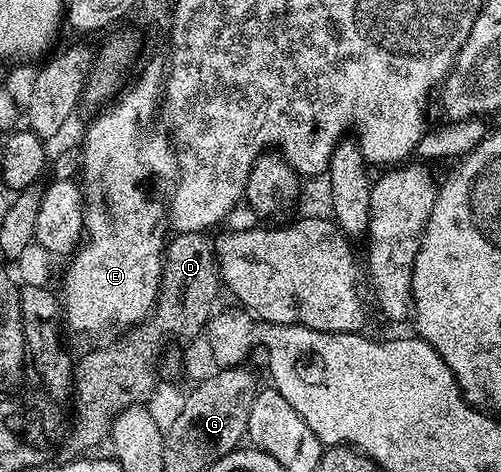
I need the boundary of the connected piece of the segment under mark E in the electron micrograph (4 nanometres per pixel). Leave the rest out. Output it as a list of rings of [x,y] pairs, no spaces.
[[[149,63],[141,71],[141,76],[137,80],[134,78],[122,90],[120,96],[112,100],[111,105],[106,106],[104,110],[97,113],[93,119],[93,124],[85,131],[85,144],[79,147],[81,152],[81,169],[79,172],[79,183],[83,188],[85,197],[85,229],[83,238],[76,251],[73,252],[68,260],[69,268],[65,271],[65,284],[59,287],[59,298],[63,304],[63,323],[66,328],[73,331],[90,331],[97,335],[100,331],[118,331],[124,333],[129,328],[145,322],[154,312],[157,304],[157,296],[160,293],[161,274],[164,272],[165,249],[167,246],[167,216],[169,213],[169,204],[173,198],[173,191],[177,187],[179,178],[179,168],[177,165],[177,152],[173,145],[173,140],[164,130],[152,131],[153,110],[158,110],[159,104],[163,99],[163,67],[157,63]]]

